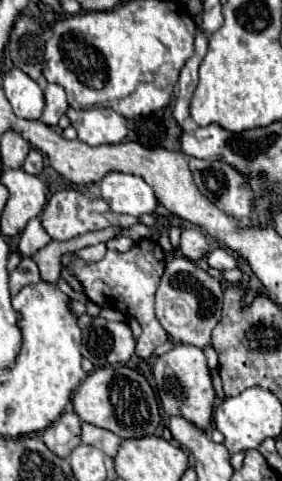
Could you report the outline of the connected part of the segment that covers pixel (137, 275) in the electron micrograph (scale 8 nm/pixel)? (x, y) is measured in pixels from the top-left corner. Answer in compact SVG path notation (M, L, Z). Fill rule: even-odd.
M145 238L139 240L129 252L115 252L115 250L107 250L105 258L93 264L85 264L83 260L75 258L73 254L63 256L63 266L69 266L71 272L79 278L79 282L85 288L85 294L91 302L95 302L101 308L117 308L123 314L135 316L143 328L139 340L137 340L137 348L135 354L139 358L149 358L153 354L153 350L167 342L169 336L167 332L161 328L157 316L155 316L155 308L153 308L153 298L155 298L155 290L159 286L159 278L163 274L165 268L165 256L163 256L163 248L159 246L157 240L153 238Z

